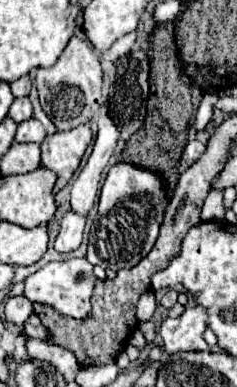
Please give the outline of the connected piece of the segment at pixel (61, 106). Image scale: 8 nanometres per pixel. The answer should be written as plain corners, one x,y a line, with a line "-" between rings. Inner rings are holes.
73,35
53,67
37,69
35,85
47,117
55,123
59,131
69,131
79,123
89,121
103,103
103,69
99,63
99,53
89,45
87,39

